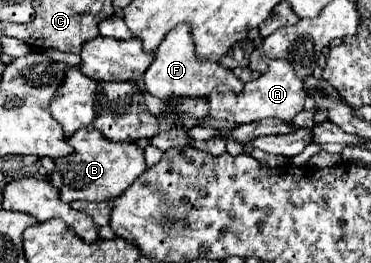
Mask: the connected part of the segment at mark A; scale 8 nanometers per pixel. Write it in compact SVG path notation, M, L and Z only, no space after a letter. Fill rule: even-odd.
M269 59L269 71L259 75L255 81L249 81L243 89L243 93L233 95L233 91L225 85L213 89L209 95L209 117L213 119L225 119L231 123L253 123L261 119L281 119L291 121L299 111L303 111L305 93L303 93L303 81L295 75L289 61L281 59Z

